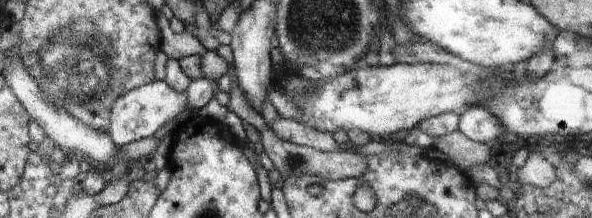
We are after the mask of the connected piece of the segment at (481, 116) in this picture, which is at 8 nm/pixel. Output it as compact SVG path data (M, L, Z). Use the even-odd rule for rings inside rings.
M472 106L460 115L459 131L471 140L487 144L499 138L504 129L501 120L489 108Z

